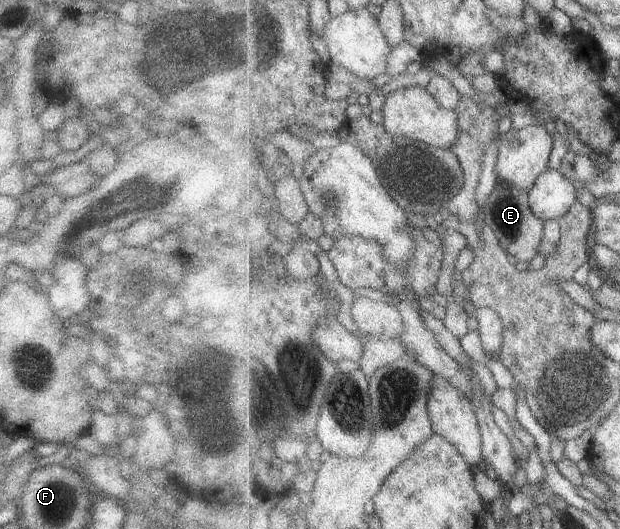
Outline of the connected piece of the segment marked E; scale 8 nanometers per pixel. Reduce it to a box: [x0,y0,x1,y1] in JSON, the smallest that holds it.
[480,179,546,262]

